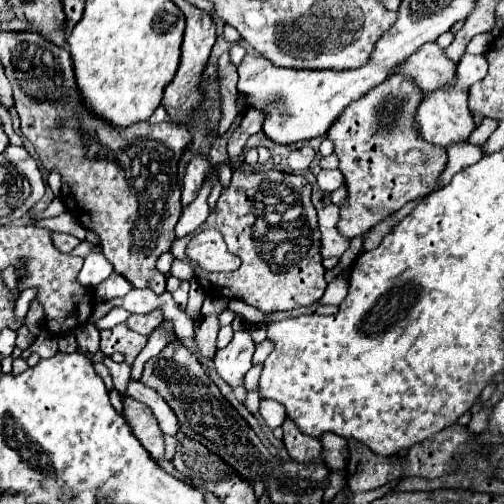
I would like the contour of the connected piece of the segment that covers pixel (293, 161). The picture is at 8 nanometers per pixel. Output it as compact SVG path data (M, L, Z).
M298 147L298 149L294 149L290 155L288 155L288 165L290 165L290 169L294 171L294 173L300 173L300 171L304 171L304 169L308 169L310 167L310 163L314 161L314 157L316 157L316 151L312 149L312 147Z

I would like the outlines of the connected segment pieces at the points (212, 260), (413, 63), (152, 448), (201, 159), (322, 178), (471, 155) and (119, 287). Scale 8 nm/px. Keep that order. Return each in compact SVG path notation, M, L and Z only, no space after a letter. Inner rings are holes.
M206 229L194 235L186 247L186 255L204 271L236 271L240 267L240 259L228 251L216 229Z
M426 43L404 65L396 67L394 73L406 73L424 91L436 91L438 87L448 87L448 83L452 83L456 77L456 63L446 59L442 47Z
M124 399L124 417L128 419L132 433L140 439L144 449L152 455L152 459L162 459L164 455L164 441L162 441L162 431L152 415L152 411L136 401L136 399Z
M198 155L198 157L194 157L194 159L190 161L184 177L182 197L180 197L182 209L188 207L188 205L196 199L196 195L198 195L202 183L204 183L204 177L206 177L206 171L208 171L208 169L212 169L212 165L208 163L208 157L204 157L204 155Z
M322 169L322 171L316 175L316 181L318 181L320 189L322 189L322 191L328 191L328 193L332 193L334 189L338 189L338 187L344 185L344 177L342 177L342 173L340 173L338 169L334 169L334 171L324 171L324 169Z
M470 143L448 147L448 167L442 173L442 185L446 185L456 171L460 171L460 169L464 169L468 165L474 165L482 157L484 157L484 151L480 147L476 147L476 145L470 145Z
M112 273L108 279L104 279L96 289L94 289L94 295L96 299L100 301L108 301L112 297L122 297L126 295L128 291L132 289L132 285L118 273Z

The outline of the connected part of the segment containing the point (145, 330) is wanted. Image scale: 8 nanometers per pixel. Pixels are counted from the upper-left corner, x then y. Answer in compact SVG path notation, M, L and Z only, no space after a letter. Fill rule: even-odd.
M156 309L147 314L147 316L131 314L126 320L126 324L132 331L136 331L136 333L140 333L140 335L150 335L162 321L162 312Z

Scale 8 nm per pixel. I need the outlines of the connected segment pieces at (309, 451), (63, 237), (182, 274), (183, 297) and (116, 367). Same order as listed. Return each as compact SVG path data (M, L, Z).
M286 419L284 425L284 447L294 461L320 461L320 441L314 437L308 437L300 433L300 429L294 425L292 419Z
M54 233L54 235L52 235L52 243L54 243L54 247L60 249L60 251L70 251L70 249L74 249L76 243L80 243L80 241L78 241L76 237L72 237L72 235L66 235L66 233Z
M174 259L172 261L172 267L170 267L170 275L178 277L178 279L190 279L194 275L194 271L192 271L190 263L182 263L182 261Z
M182 281L178 291L174 291L174 301L176 301L176 305L184 311L186 309L186 301L188 301L188 293L189 293L189 281Z
M104 356L103 363L108 367L113 378L114 388L120 393L121 397L126 396L127 383L130 378L131 367L125 362L116 363L110 356Z

